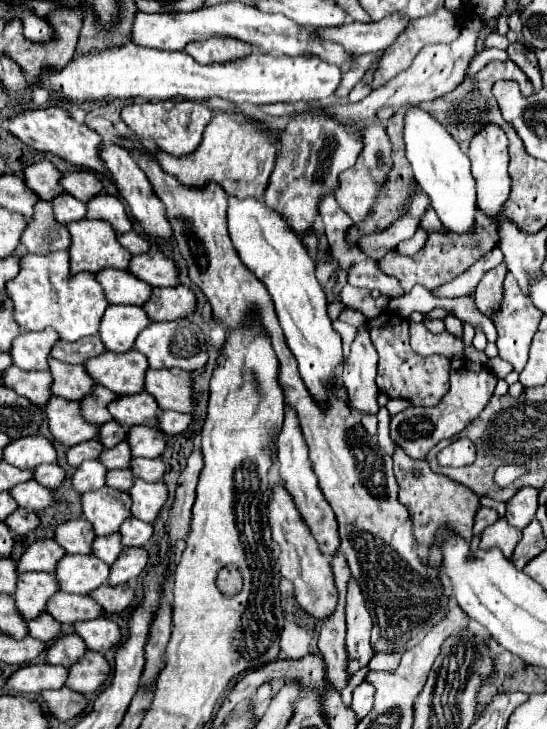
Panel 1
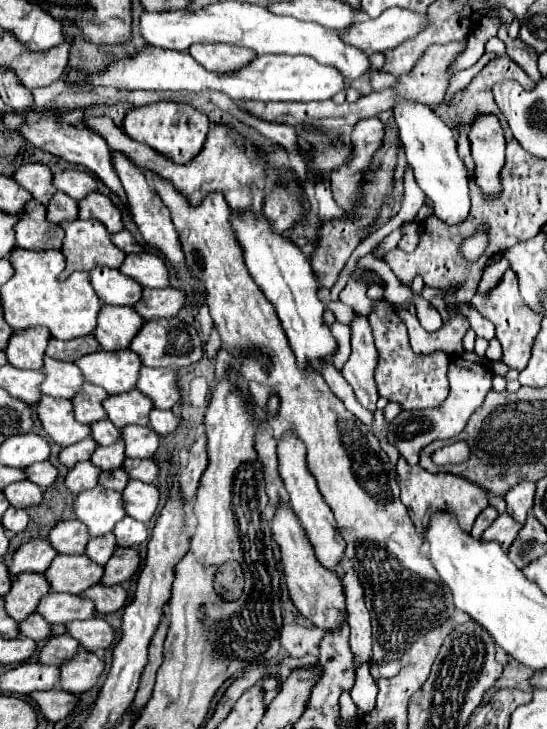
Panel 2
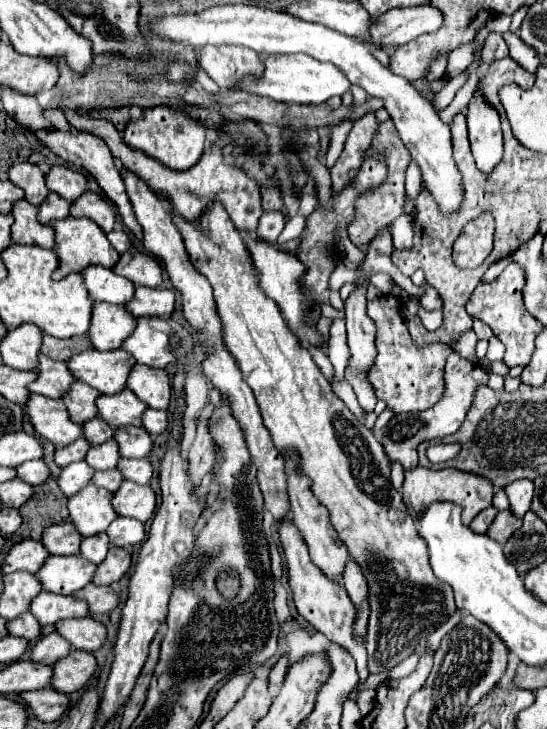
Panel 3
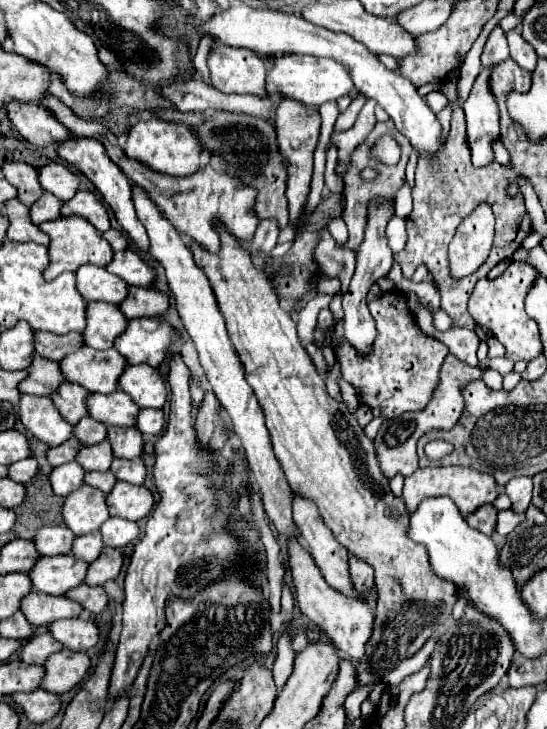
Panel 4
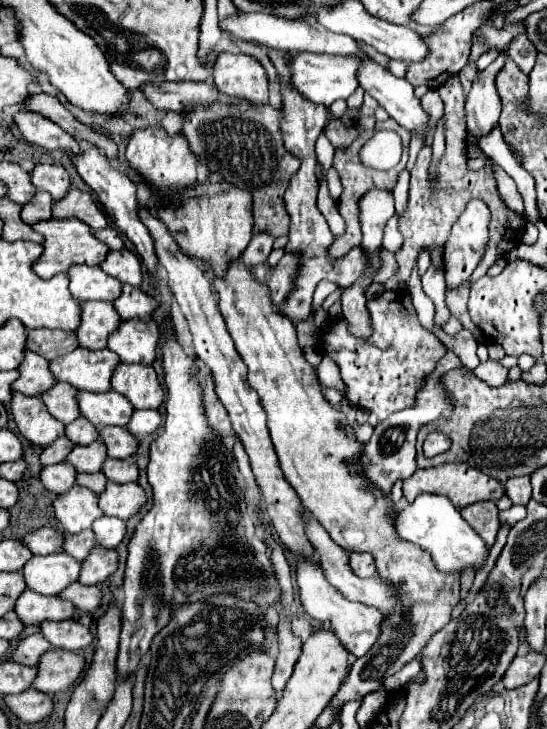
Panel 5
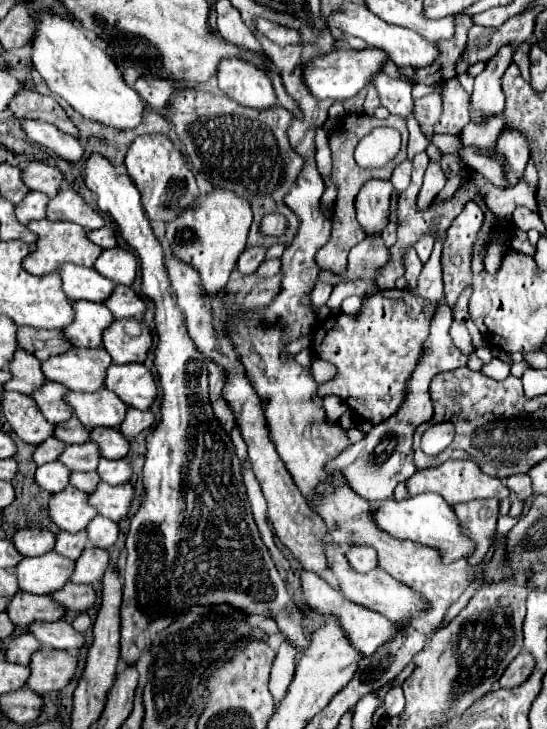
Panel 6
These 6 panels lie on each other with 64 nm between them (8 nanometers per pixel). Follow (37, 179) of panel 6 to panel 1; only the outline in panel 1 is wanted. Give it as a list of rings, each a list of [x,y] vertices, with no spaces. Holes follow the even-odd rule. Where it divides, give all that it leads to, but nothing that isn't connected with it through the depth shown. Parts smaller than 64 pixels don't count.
[[[92,170],[66,172],[60,178],[60,186],[68,194],[72,194],[78,200],[84,200],[84,202],[88,202],[88,198],[92,198],[94,194],[102,192],[102,182],[100,182],[100,178]]]

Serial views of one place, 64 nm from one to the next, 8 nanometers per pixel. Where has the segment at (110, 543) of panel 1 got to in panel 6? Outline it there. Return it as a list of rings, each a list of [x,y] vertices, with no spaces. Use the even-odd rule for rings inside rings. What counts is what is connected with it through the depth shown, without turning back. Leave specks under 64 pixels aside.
[[[58,532],[56,534],[56,544],[54,544],[54,552],[70,558],[70,560],[76,560],[82,552],[82,548],[86,546],[88,538],[86,538],[86,532],[76,532],[76,534],[70,534],[70,532]]]

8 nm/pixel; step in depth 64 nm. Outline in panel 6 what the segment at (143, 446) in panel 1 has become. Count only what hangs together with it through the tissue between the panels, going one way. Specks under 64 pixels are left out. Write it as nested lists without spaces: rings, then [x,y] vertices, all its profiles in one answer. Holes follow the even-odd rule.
[[[92,428],[90,440],[100,446],[100,456],[108,460],[120,460],[128,454],[128,440],[120,434],[118,428]]]

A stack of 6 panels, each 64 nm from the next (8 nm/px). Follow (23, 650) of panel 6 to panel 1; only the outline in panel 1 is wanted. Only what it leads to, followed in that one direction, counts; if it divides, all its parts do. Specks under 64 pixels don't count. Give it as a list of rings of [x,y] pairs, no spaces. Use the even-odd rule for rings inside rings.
[[[60,636],[54,640],[52,646],[46,648],[46,662],[48,664],[60,664],[60,666],[72,666],[76,660],[80,660],[86,652],[86,644],[80,636]]]

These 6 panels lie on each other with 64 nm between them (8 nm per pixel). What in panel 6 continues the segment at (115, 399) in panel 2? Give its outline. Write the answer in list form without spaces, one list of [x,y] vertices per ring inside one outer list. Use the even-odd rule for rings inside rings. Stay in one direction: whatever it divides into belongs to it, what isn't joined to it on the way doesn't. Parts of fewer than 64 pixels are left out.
[[[100,388],[100,392],[68,392],[64,402],[72,408],[72,414],[86,428],[118,428],[126,414],[126,404],[114,396],[110,390]]]

